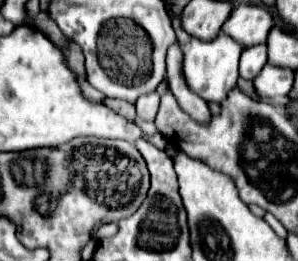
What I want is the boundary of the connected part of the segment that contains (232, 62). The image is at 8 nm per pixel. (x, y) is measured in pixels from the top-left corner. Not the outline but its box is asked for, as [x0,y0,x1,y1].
[173,17,241,105]

